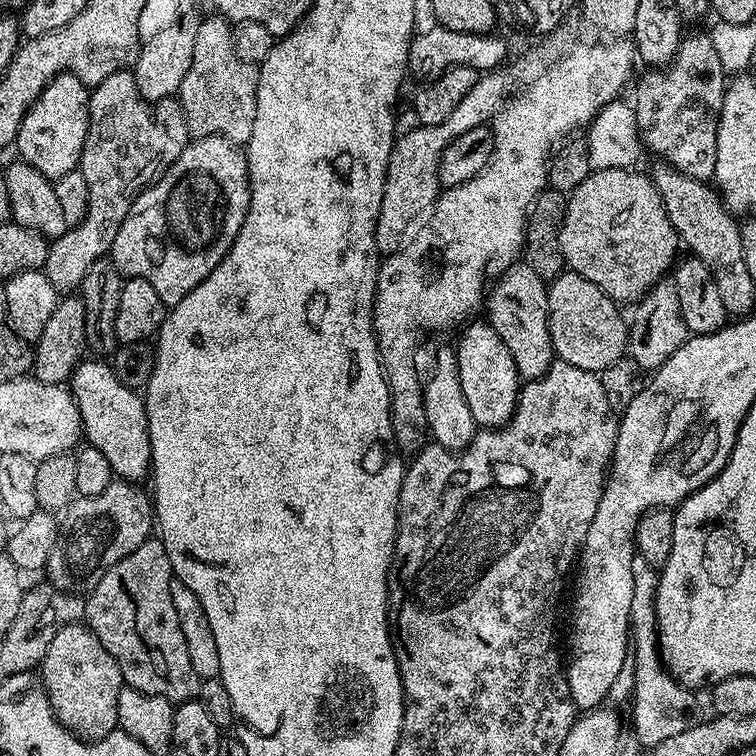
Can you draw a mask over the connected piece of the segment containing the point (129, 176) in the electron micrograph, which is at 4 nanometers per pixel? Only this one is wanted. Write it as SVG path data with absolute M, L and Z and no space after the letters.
M131 71L110 74L110 78L91 89L88 98L88 133L82 146L82 158L78 169L82 178L86 178L86 186L90 190L86 218L80 224L69 227L68 231L49 243L46 262L42 269L46 278L50 278L50 282L56 287L57 293L75 293L86 278L86 270L90 270L94 262L105 259L111 253L114 237L117 236L122 222L126 222L130 206L134 206L138 194L153 184L174 163L178 154L186 150L189 142L188 120L184 116L179 99L145 100Z

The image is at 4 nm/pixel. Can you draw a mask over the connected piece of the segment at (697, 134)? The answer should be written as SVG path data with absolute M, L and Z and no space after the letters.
M707 31L696 32L693 36L685 35L680 41L676 56L671 64L659 70L648 70L648 73L637 79L636 128L640 131L643 147L648 148L663 163L677 168L695 180L711 181L714 177L714 162L716 161L716 124L720 120L720 110L724 101L726 73L714 50L714 42Z

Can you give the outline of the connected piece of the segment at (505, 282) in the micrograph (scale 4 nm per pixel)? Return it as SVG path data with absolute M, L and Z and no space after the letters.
M513 262L499 273L500 281L486 292L486 323L506 342L516 373L527 382L550 370L554 353L548 325L548 284L523 262Z

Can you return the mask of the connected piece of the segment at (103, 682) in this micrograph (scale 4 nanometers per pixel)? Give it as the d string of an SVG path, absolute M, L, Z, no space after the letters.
M87 623L68 624L58 634L54 634L54 642L50 642L50 650L46 650L46 658L40 663L38 675L48 693L48 701L52 707L52 715L59 724L70 729L81 740L100 740L106 734L118 728L118 694L126 685L122 678L122 670L118 670L118 662L110 658L110 650L98 642L98 638L88 629Z

